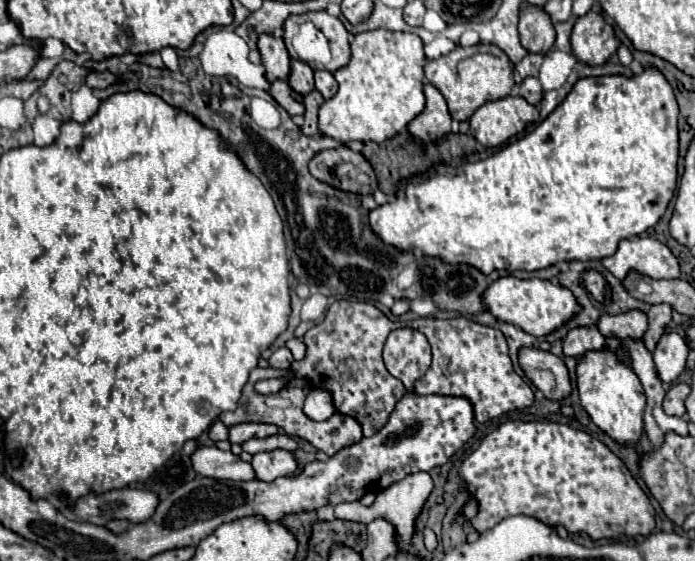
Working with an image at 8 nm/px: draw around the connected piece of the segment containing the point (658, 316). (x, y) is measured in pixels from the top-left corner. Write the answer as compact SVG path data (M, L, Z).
M654 304L650 306L650 310L646 312L648 316L648 330L644 334L644 344L646 348L652 352L656 342L660 340L660 336L666 332L670 320L672 320L672 308L666 306L666 304Z

